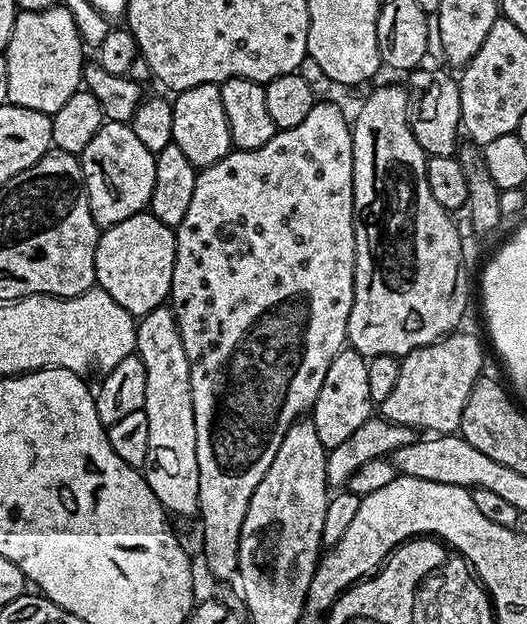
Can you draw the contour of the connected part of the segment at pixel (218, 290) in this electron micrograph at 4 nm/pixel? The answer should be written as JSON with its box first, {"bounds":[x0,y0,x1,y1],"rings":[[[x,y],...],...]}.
{"bounds":[170,102,356,580],"rings":[[[317,102],[312,105],[310,114],[298,122],[298,126],[293,128],[279,129],[266,146],[258,146],[254,150],[245,152],[233,150],[227,152],[218,162],[214,162],[208,168],[199,169],[196,185],[194,186],[194,198],[190,198],[190,206],[186,209],[186,218],[176,227],[176,261],[174,262],[174,278],[172,279],[172,295],[170,297],[170,307],[176,321],[178,330],[182,334],[182,346],[186,346],[186,358],[190,362],[190,394],[194,402],[194,434],[196,435],[196,449],[198,450],[198,480],[200,482],[200,511],[198,521],[204,527],[204,564],[208,567],[208,572],[216,580],[228,580],[237,575],[239,570],[239,536],[243,530],[243,523],[246,522],[247,507],[254,495],[254,490],[265,477],[270,464],[282,445],[283,436],[287,428],[305,415],[313,407],[315,400],[322,390],[326,380],[326,372],[330,369],[330,364],[334,362],[335,356],[345,347],[348,339],[348,319],[350,318],[350,306],[354,306],[354,262],[356,261],[356,243],[354,242],[354,226],[356,225],[356,215],[354,214],[354,150],[352,149],[352,130],[349,117],[344,117],[344,112],[336,104],[329,102]]]}

